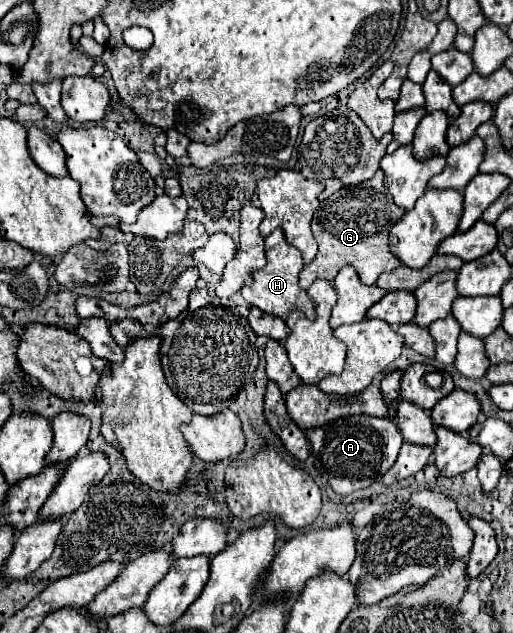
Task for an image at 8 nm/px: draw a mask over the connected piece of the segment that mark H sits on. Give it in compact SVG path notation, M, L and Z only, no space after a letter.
M274 231L270 237L266 237L264 241L266 247L266 267L254 273L254 283L242 289L242 297L250 303L256 305L260 311L276 315L280 319L286 319L292 311L302 311L306 315L308 321L312 321L314 315L314 307L310 303L310 297L306 295L306 291L302 291L298 287L298 273L304 267L304 261L300 257L300 253L296 251L296 247L288 245L282 231Z

